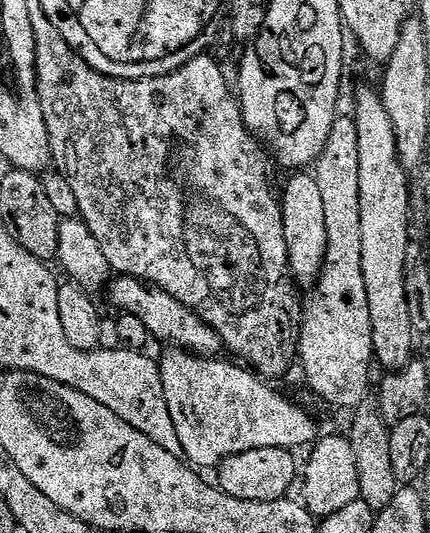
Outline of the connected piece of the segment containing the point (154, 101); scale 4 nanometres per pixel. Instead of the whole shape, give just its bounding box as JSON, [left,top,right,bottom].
[37,24,295,380]

